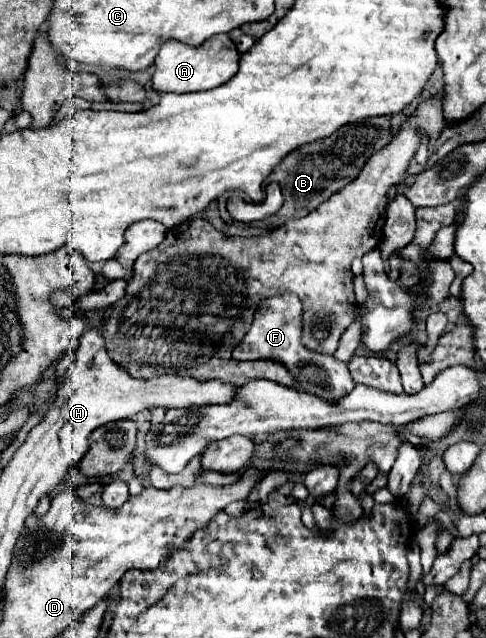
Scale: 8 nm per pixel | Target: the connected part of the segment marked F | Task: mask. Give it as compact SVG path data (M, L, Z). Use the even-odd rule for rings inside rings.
M294 294L272 296L262 302L262 306L254 314L252 328L242 338L242 342L233 347L232 358L236 360L258 360L258 358L278 360L294 376L298 388L308 390L316 394L318 398L326 398L330 402L342 398L344 394L352 390L352 386L356 386L346 362L340 362L332 354L320 354L320 352L308 350L302 344L302 302Z

